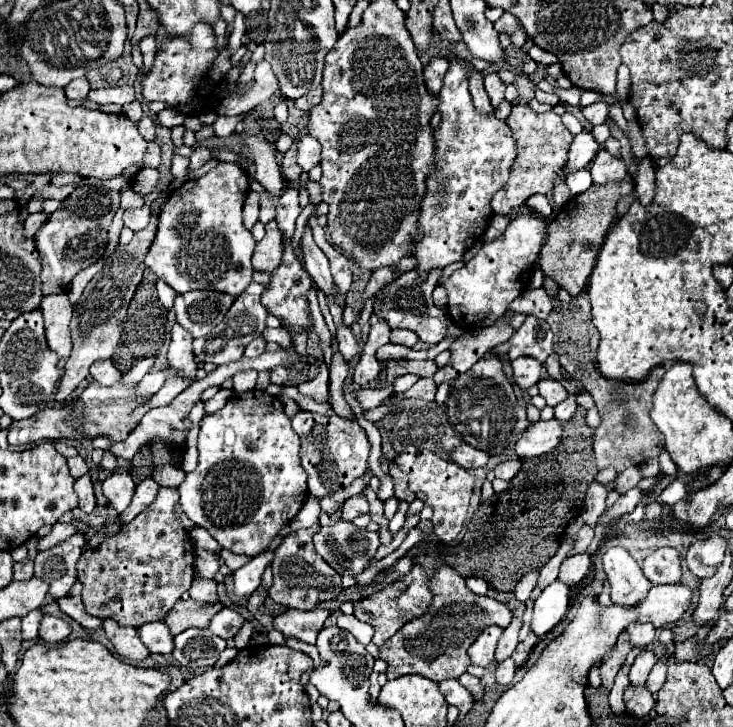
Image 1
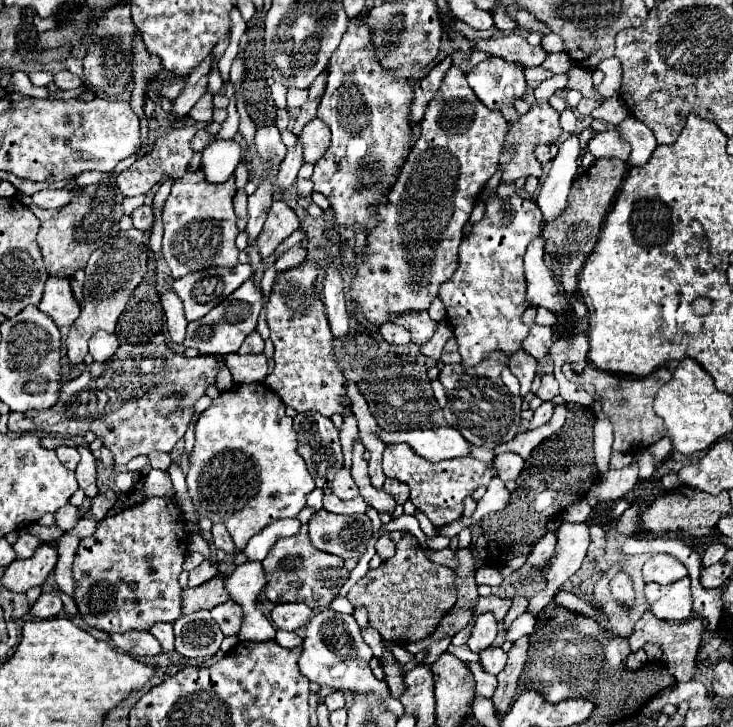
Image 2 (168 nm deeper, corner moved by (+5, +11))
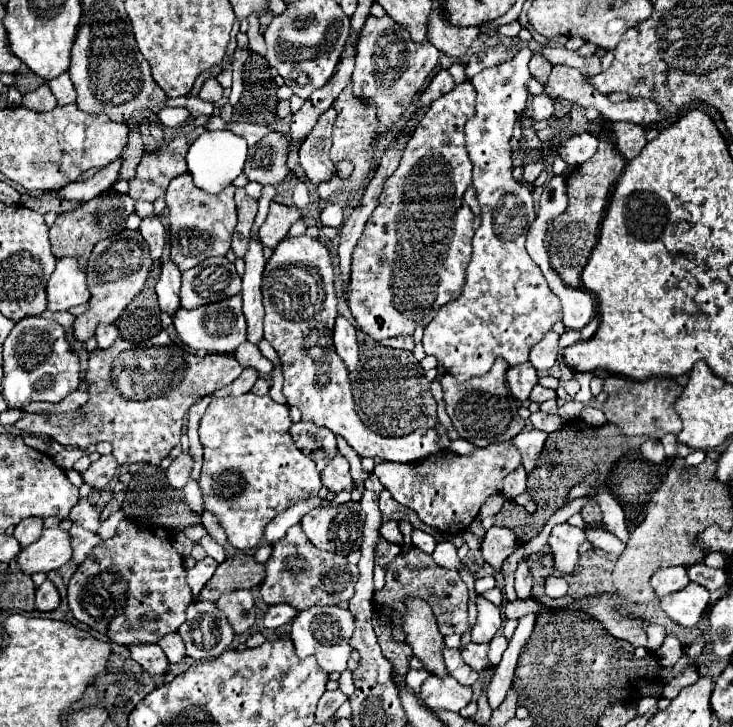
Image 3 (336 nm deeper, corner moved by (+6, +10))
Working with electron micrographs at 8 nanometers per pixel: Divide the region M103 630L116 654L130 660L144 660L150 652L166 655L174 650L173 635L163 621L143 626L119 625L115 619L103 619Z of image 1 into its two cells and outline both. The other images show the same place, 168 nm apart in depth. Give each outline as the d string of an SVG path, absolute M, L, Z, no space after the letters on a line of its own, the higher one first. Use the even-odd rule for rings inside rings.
M103 619L103 630L110 639L116 654L130 660L144 660L151 652L142 643L136 628L132 626L119 625L115 619Z
M163 621L149 622L136 628L142 643L152 653L166 655L174 650L173 635Z

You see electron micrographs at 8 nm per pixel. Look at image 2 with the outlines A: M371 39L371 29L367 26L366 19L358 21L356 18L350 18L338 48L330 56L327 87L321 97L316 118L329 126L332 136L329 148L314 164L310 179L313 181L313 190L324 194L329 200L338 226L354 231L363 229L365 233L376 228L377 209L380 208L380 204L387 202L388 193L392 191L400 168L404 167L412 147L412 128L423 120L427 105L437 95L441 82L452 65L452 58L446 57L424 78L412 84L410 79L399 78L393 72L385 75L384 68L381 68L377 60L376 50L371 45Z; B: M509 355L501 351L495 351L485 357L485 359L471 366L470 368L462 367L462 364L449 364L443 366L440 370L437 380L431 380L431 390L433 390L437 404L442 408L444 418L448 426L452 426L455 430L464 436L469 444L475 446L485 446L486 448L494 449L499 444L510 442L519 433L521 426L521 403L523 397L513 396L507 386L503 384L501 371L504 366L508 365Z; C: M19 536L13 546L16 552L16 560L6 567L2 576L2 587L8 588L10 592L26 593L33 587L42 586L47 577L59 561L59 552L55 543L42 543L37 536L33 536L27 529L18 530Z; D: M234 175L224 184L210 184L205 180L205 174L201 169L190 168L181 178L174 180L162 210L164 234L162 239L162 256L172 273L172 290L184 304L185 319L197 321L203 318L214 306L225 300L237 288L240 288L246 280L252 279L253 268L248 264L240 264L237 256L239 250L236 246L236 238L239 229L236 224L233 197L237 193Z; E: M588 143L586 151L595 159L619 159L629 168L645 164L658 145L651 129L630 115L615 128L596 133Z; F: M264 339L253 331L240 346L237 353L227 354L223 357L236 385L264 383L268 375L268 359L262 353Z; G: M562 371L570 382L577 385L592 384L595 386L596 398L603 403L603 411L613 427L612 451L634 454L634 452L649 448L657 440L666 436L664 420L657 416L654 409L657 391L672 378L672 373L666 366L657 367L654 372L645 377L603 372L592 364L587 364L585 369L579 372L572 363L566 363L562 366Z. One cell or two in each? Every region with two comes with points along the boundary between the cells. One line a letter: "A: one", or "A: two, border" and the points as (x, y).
A: two, border (413, 84), (411, 86), (413, 95), (409, 104), (408, 114), (408, 125), (411, 128)
B: two, border (438, 379), (446, 393), (446, 404), (442, 409)
C: two, border (42, 543), (29, 557), (16, 559)
D: two, border (239, 264), (237, 263), (233, 267), (205, 267), (174, 279)
E: two, border (614, 128), (630, 146), (628, 162)
F: two, border (235, 353), (249, 353), (262, 353)
G: one

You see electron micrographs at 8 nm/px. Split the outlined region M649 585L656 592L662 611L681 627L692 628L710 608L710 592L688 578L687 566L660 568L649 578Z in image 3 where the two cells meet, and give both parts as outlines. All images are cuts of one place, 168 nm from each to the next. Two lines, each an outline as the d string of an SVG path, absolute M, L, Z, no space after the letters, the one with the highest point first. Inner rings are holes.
M687 566L660 568L649 578L649 585L654 589L658 598L684 589L688 583L691 581L688 578Z
M694 582L688 583L684 589L669 593L659 598L662 611L681 627L692 628L710 608L710 592Z

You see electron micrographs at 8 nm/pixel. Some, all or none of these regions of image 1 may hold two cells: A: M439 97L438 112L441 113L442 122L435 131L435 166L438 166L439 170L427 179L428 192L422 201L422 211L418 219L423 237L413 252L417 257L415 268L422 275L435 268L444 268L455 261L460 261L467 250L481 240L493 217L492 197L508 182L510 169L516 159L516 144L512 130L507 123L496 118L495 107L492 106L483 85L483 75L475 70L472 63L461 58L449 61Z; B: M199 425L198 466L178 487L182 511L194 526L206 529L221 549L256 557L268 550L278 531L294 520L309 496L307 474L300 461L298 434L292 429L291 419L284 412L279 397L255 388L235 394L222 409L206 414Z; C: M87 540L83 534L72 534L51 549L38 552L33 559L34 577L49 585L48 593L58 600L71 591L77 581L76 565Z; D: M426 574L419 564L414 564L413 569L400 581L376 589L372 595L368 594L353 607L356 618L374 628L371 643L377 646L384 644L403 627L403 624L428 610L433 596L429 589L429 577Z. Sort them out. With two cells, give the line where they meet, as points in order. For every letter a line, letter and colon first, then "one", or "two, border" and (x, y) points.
A: two, border (475, 70), (468, 79), (468, 90), (472, 104), (485, 114), (494, 114)
B: one
C: one
D: one

